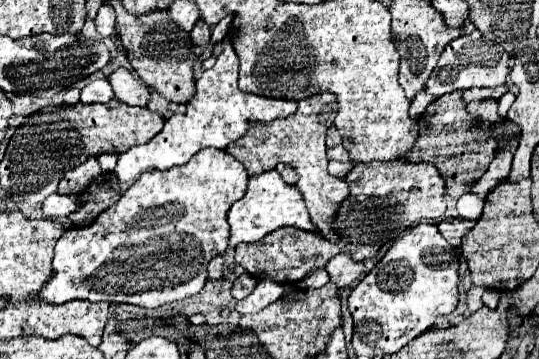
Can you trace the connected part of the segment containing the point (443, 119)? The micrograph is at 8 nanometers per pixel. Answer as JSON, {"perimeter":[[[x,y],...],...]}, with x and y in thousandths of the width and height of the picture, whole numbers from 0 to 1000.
{"perimeter":[[[853,253],[820,265],[798,287],[783,320],[783,337],[790,343],[790,359],[772,398],[768,426],[757,426],[757,448],[805,460],[831,504],[831,543],[850,554],[872,504],[887,504],[902,482],[920,421],[920,382],[909,365],[898,365],[894,348],[887,348],[887,331],[865,309]]]}

